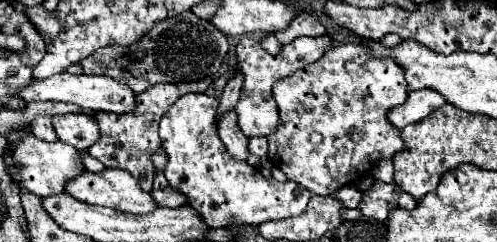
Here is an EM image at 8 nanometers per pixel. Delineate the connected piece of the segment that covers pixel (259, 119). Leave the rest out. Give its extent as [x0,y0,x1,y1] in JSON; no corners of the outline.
[236,36,332,136]

